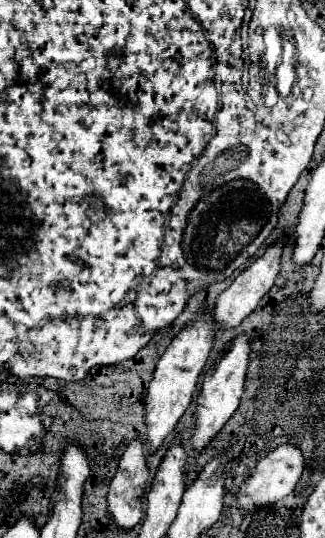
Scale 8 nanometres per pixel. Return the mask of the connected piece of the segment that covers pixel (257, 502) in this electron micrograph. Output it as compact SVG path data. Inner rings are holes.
M280 445L276 447L272 453L268 453L254 469L254 473L244 481L244 485L240 487L240 497L238 503L246 509L254 509L254 507L266 507L278 499L284 499L286 495L292 493L292 489L296 487L296 483L300 481L304 471L304 455L300 451L300 447L296 445Z

